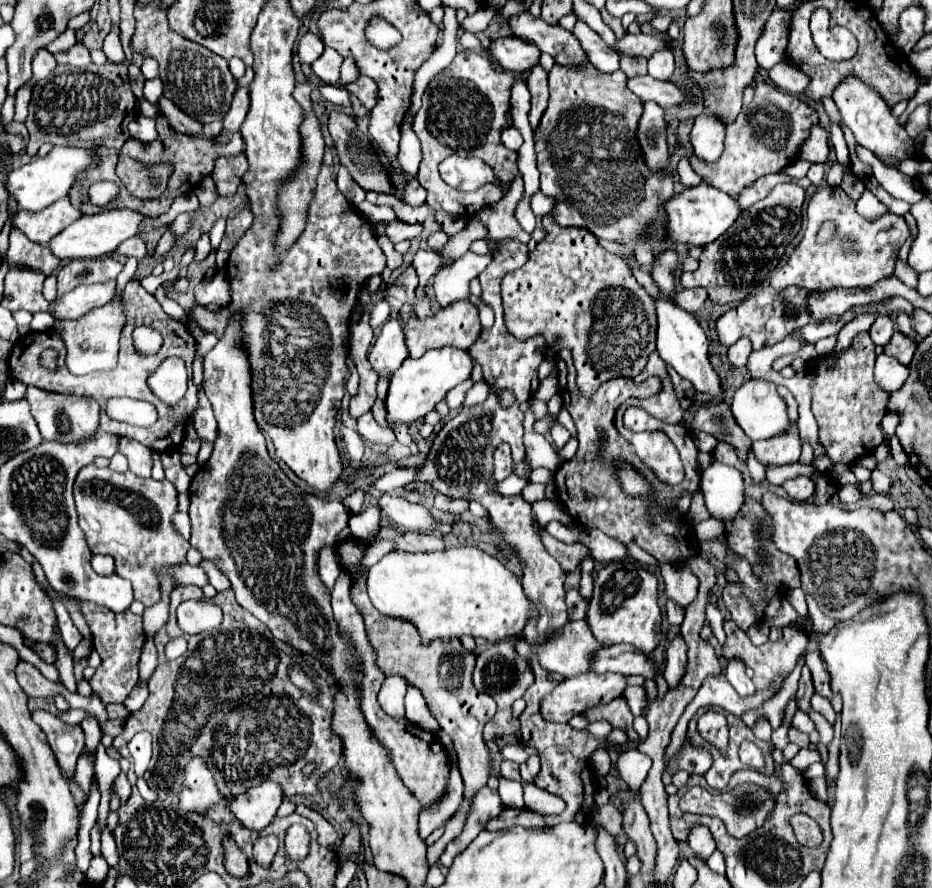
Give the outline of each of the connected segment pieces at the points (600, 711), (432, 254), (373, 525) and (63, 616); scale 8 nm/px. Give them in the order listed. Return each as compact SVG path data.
M623 696L607 702L607 706L597 706L597 708L591 708L585 712L585 716L595 722L595 720L601 720L601 718L607 718L615 728L623 728L627 734L629 734L629 740L631 742L637 742L639 736L637 732L633 730L633 714L627 706L627 700Z
M417 250L415 258L413 258L413 266L419 274L419 285L416 290L416 295L419 299L424 299L426 296L424 287L427 284L427 280L439 270L445 266L445 258L437 252L437 250Z
M369 506L359 516L351 516L349 530L355 538L369 538L371 540L379 530L379 508Z
M53 600L53 606L55 606L55 610L57 610L59 630L61 630L63 642L65 642L65 646L67 646L67 648L71 648L71 650L73 650L73 648L81 642L81 634L79 634L79 630L73 626L73 622L71 622L71 618L69 618L69 614L67 614L65 606L63 606L59 600Z

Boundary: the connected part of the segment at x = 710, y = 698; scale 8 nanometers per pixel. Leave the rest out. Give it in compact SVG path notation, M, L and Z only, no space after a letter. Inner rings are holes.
M711 674L711 678L703 680L703 686L699 688L697 696L693 698L693 702L685 708L683 716L679 718L679 722L677 722L677 726L673 730L673 736L671 736L671 744L669 744L667 754L665 754L665 762L667 762L669 754L675 752L675 748L679 748L683 744L685 734L687 734L687 724L689 724L689 720L693 718L693 714L699 708L717 706L717 708L723 708L723 710L735 714L735 716L741 716L743 712L761 706L773 694L775 694L775 690L767 688L767 690L761 690L761 692L749 696L747 700L743 700L743 698L739 698L739 694L735 694L733 686L727 682L727 678L723 678L723 674Z

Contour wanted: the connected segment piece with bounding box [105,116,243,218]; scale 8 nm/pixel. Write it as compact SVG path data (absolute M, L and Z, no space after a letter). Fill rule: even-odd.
M163 116L157 118L157 132L163 132L163 140L167 140L167 144L175 144L175 146L165 146L163 144L163 160L167 160L167 164L173 166L173 172L171 172L171 180L169 180L169 186L167 190L157 198L157 200L139 200L139 198L133 198L123 186L119 188L119 196L117 200L109 202L105 208L131 208L131 210L139 210L151 218L159 218L163 214L169 212L169 206L173 204L173 200L189 190L193 190L205 176L209 176L213 172L213 166L215 166L215 158L223 156L223 154L239 154L243 150L243 138L239 132L221 132L217 138L187 138L183 134L175 134L171 130L171 126L167 124L167 120Z

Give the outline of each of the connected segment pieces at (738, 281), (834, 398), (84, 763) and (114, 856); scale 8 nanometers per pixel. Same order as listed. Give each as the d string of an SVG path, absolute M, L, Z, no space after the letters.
M779 184L775 186L767 198L759 200L757 204L749 206L739 220L735 220L735 224L717 238L717 242L711 242L703 248L701 260L699 260L699 268L695 272L683 272L681 276L681 284L683 288L697 288L703 286L709 290L709 298L715 304L731 304L731 302L741 302L743 298L747 298L751 294L751 286L753 290L757 286L761 286L767 276L771 274L771 270L779 264L781 256L785 254L787 244L797 236L799 228L801 228L801 206L805 200L805 188L797 186L797 184Z
M861 332L853 338L851 346L843 348L841 352L835 352L831 356L823 356L823 358L813 358L811 360L811 368L809 374L813 378L811 390L813 390L813 402L811 402L811 410L813 416L819 424L819 440L827 450L827 456L833 462L843 462L843 464L853 464L869 454L875 452L875 448L883 442L883 430L881 430L881 420L885 416L887 410L887 402L889 396L885 390L879 390L879 386L873 380L873 364L875 364L875 344L871 342L867 332Z
M81 756L77 760L77 770L75 770L75 780L83 788L83 792L89 792L89 784L93 780L93 764L87 760L87 756Z
M105 828L105 832L101 834L101 854L105 856L105 860L107 860L109 866L117 866L117 862L119 862L117 846L115 846L115 840L113 840L113 836L109 834L107 828Z

